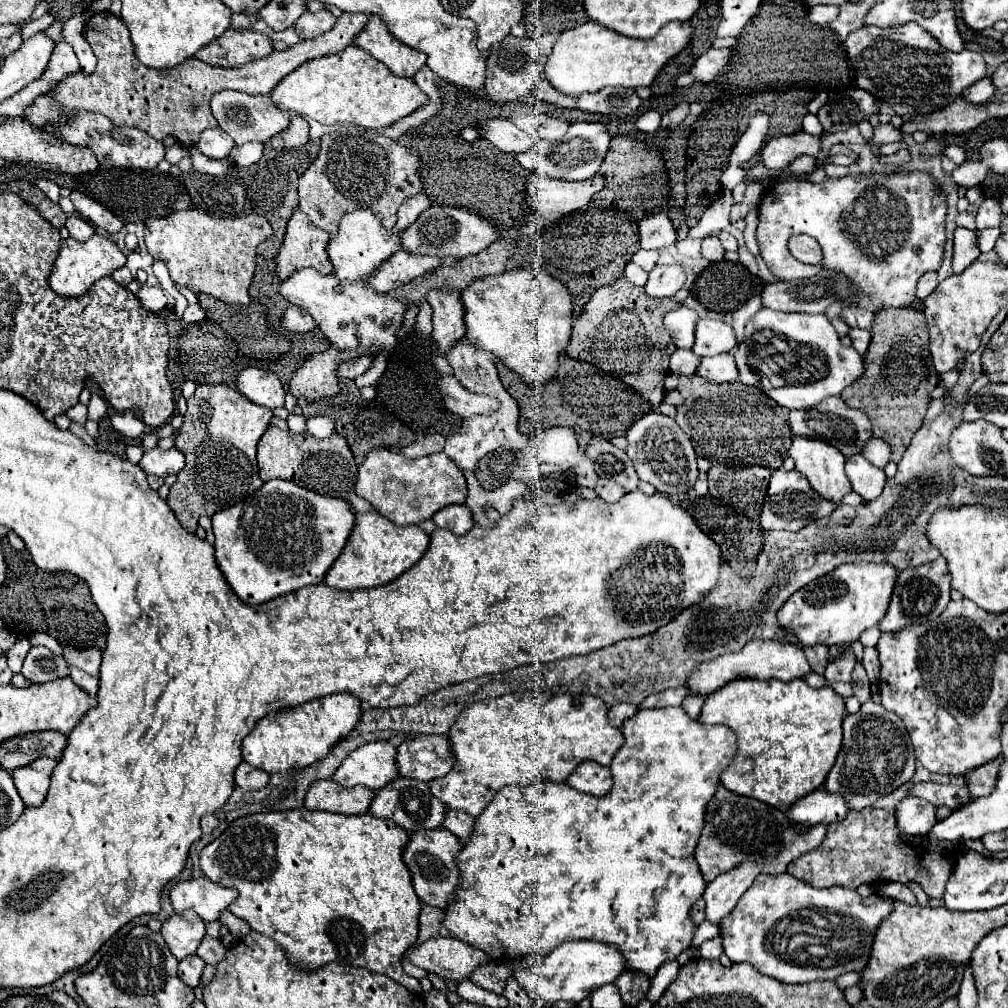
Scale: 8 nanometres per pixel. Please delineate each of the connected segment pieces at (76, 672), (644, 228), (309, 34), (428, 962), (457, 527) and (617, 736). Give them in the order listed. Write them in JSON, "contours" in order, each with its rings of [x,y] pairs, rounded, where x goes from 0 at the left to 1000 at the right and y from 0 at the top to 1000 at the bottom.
{"contours":[[[[76,661],[68,662],[68,673],[70,673],[80,685],[84,685],[88,690],[94,690],[94,688],[96,688],[96,679],[98,679],[98,675],[92,673],[92,671],[88,671],[88,669],[84,669],[84,667],[78,665]]],[[[646,212],[634,220],[634,242],[638,248],[652,248],[670,240],[670,226],[662,212]]],[[[316,10],[313,14],[305,12],[293,22],[293,30],[301,40],[305,40],[305,38],[314,38],[316,34],[322,34],[332,26],[332,22],[334,18],[326,10]]],[[[447,929],[428,931],[420,937],[412,937],[402,944],[402,952],[451,974],[461,972],[473,958],[485,954],[477,942],[469,942],[465,937]]],[[[449,500],[449,502],[443,502],[443,504],[436,506],[430,512],[430,518],[436,524],[441,524],[441,526],[445,526],[449,530],[461,530],[471,520],[469,514],[467,514],[465,504],[461,500]]],[[[515,685],[495,692],[483,692],[481,696],[465,698],[455,710],[453,716],[445,722],[447,748],[451,760],[439,772],[428,774],[426,782],[445,802],[461,804],[467,810],[475,810],[481,804],[481,798],[489,794],[495,782],[511,778],[525,780],[531,776],[561,776],[564,768],[578,754],[590,754],[604,760],[610,746],[618,738],[618,728],[614,722],[608,722],[602,714],[602,700],[590,690],[574,688],[545,688],[545,687],[527,687]]]]}

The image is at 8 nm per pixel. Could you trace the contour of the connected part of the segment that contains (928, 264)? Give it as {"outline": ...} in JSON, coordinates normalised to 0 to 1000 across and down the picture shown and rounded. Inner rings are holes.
{"outline":[[[904,171],[904,173],[850,173],[850,175],[836,175],[836,177],[818,177],[814,181],[803,181],[801,177],[781,177],[781,179],[773,179],[767,181],[759,190],[757,196],[753,200],[753,226],[751,226],[751,238],[753,238],[753,248],[755,248],[755,256],[761,262],[763,270],[775,278],[775,280],[785,280],[785,278],[793,278],[793,276],[805,276],[809,274],[814,266],[824,266],[828,270],[836,270],[842,278],[846,278],[846,282],[852,286],[852,296],[854,296],[854,306],[862,308],[862,310],[870,310],[874,306],[896,306],[902,304],[910,294],[910,278],[922,270],[922,268],[930,268],[936,260],[936,244],[938,244],[938,210],[939,210],[939,202],[938,202],[938,192],[932,190],[930,181],[926,181],[926,177],[922,173],[916,171]],[[789,232],[801,232],[807,234],[814,248],[816,248],[816,264],[801,264],[795,262],[793,258],[789,258],[781,246],[781,240],[785,234]]]}

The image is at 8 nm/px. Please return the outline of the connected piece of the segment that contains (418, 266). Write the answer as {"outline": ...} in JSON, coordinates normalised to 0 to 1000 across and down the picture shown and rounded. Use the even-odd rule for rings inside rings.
{"outline":[[[396,248],[384,260],[380,260],[380,264],[366,276],[366,282],[374,290],[386,290],[406,282],[410,276],[416,276],[436,264],[438,256],[434,254],[418,254],[406,252],[404,248]]]}

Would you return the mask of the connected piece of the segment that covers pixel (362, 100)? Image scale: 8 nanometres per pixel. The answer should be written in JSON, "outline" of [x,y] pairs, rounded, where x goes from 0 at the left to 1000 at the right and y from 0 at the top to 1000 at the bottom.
{"outline":[[[348,44],[336,54],[326,54],[303,62],[303,65],[285,73],[269,91],[269,99],[277,109],[295,111],[289,117],[285,129],[275,133],[263,143],[263,149],[299,149],[307,139],[307,123],[303,117],[311,117],[318,123],[356,123],[360,127],[378,129],[396,117],[408,113],[424,101],[424,95],[408,77],[396,77],[388,73],[378,62],[370,60],[356,46]]]}

